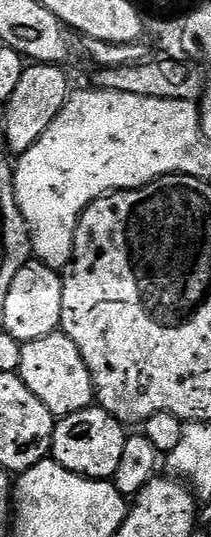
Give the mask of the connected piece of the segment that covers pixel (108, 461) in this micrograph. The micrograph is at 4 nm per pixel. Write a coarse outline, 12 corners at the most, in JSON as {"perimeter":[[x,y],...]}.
{"perimeter":[[103,408],[61,417],[52,459],[110,480],[127,429]]}

